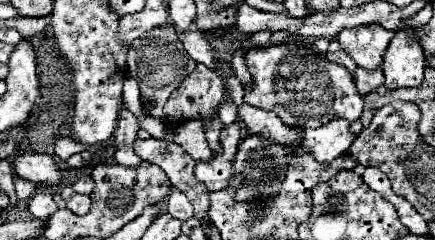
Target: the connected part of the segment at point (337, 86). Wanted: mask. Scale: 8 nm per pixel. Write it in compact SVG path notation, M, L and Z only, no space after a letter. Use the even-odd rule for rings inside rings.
M293 40L263 48L249 48L245 52L245 64L253 78L253 90L245 90L245 104L275 112L281 122L289 128L317 128L327 124L333 118L345 118L347 122L355 122L363 112L363 98L355 90L355 82L345 66L329 62L323 54L313 52L309 46L301 46Z

